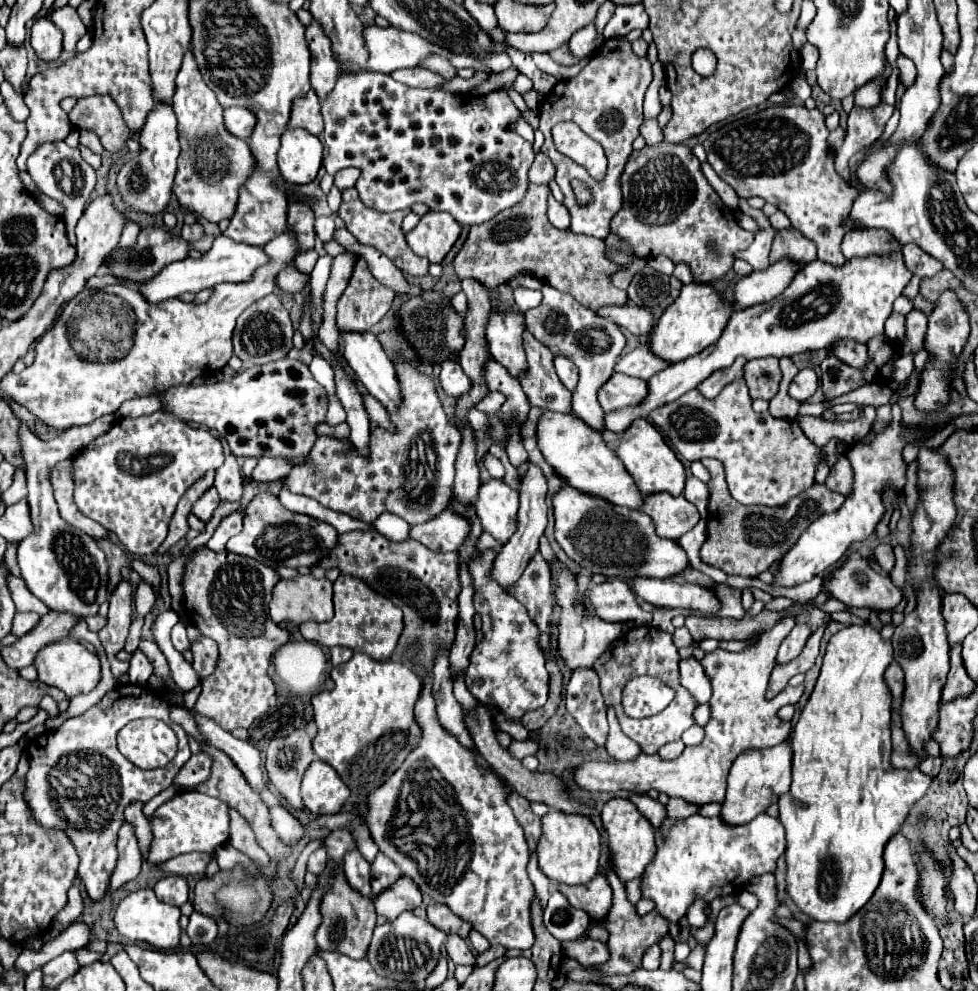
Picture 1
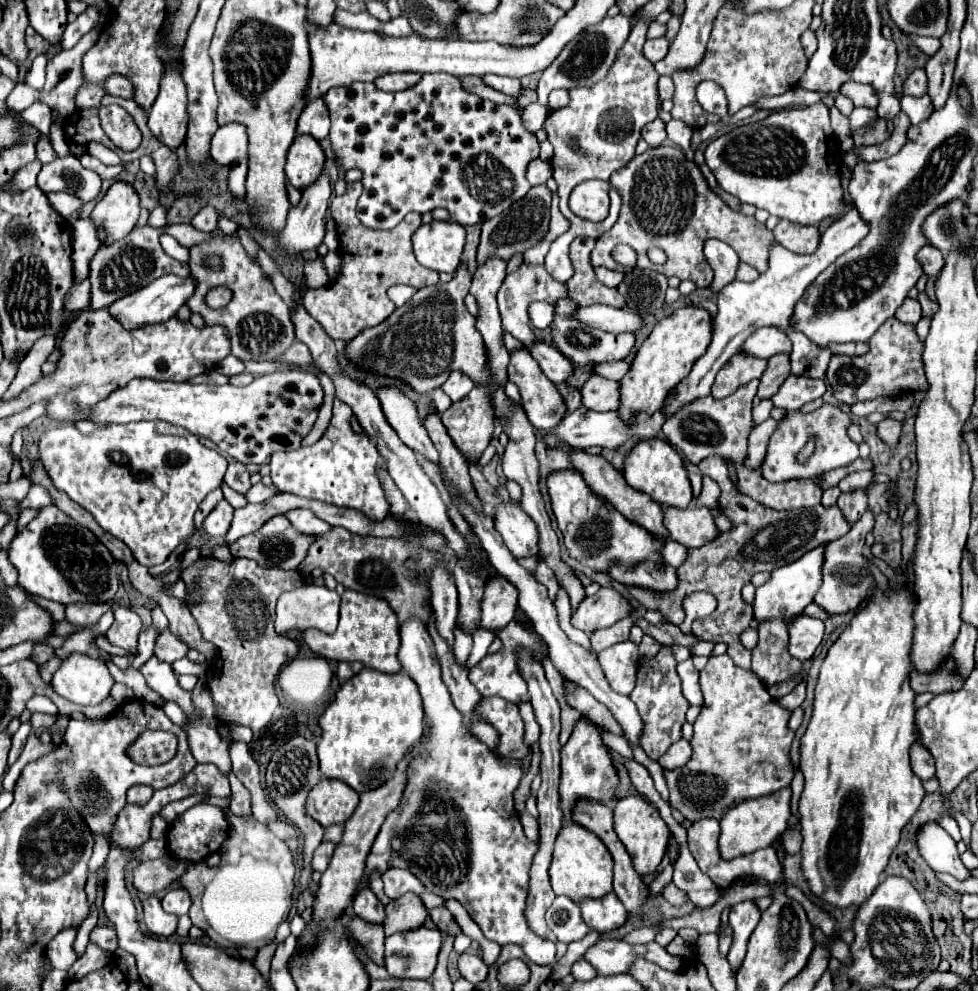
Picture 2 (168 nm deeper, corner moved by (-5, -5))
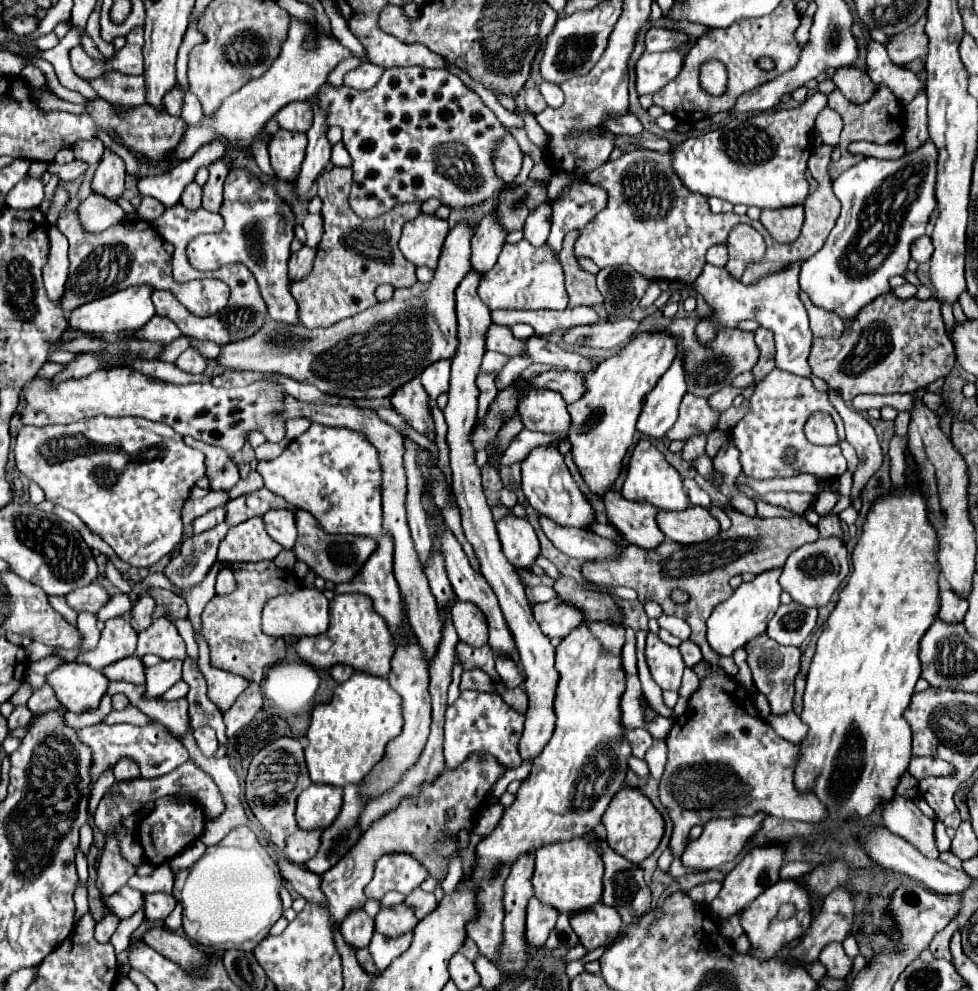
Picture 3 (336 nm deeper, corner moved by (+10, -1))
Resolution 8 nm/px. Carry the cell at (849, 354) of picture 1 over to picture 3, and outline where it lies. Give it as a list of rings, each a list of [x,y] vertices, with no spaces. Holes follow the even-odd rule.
[[[801,292],[801,302],[807,308],[807,314],[811,320],[811,332],[815,338],[839,338],[843,334],[845,326],[837,314],[825,312],[825,310],[813,306],[811,300],[807,298],[807,294],[803,294],[803,292]]]

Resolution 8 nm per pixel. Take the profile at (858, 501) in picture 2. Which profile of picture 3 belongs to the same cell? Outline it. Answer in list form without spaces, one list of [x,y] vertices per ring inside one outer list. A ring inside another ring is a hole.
[[[825,514],[821,516],[819,524],[817,524],[817,530],[819,530],[819,536],[821,538],[829,538],[829,536],[843,536],[843,530],[841,530],[841,520],[837,514]]]

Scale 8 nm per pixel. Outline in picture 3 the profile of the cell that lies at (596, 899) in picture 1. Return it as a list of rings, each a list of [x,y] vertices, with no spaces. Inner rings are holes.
[[[597,902],[583,912],[571,914],[569,920],[571,920],[571,928],[579,936],[579,942],[587,950],[613,944],[615,936],[623,926],[617,910],[613,910],[611,906],[605,906],[603,902]]]

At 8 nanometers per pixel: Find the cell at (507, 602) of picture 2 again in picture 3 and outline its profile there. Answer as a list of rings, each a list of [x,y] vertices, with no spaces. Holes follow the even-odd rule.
[[[457,600],[451,610],[453,626],[459,634],[461,642],[467,642],[469,646],[483,646],[487,644],[487,626],[485,626],[485,614],[473,606],[473,602],[461,602]]]

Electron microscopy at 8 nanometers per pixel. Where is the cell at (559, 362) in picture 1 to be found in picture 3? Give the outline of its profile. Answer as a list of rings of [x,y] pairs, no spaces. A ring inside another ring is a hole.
[[[491,324],[487,330],[487,336],[485,336],[485,342],[487,342],[489,350],[501,352],[509,358],[515,358],[515,354],[525,354],[525,340],[513,338],[511,328],[507,328],[507,326]]]

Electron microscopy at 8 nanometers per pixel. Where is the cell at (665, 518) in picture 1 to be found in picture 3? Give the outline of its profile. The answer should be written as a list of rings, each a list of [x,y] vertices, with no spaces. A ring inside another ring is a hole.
[[[689,506],[681,512],[665,512],[657,514],[659,530],[667,540],[679,544],[695,544],[713,538],[719,532],[719,522],[709,514],[707,508]]]

